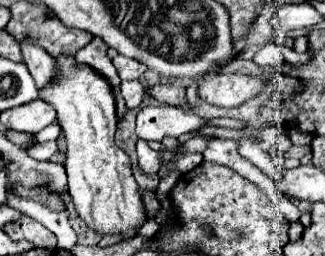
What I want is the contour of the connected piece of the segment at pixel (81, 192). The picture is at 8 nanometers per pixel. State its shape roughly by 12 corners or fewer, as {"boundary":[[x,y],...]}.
{"boundary":[[73,57],[39,97],[55,107],[77,213],[101,235],[145,223],[113,141],[111,85]]}

